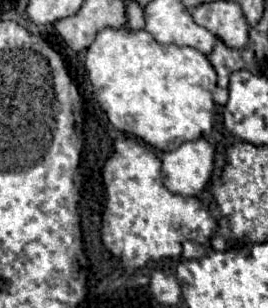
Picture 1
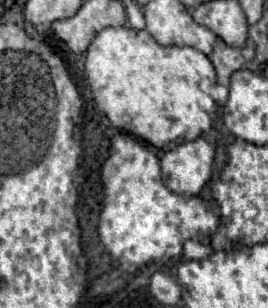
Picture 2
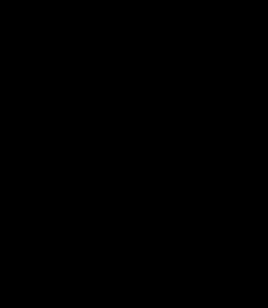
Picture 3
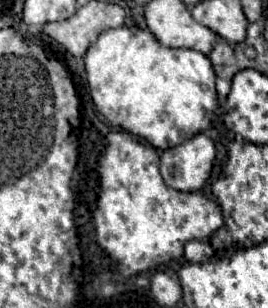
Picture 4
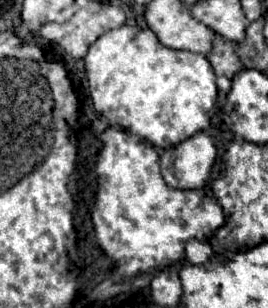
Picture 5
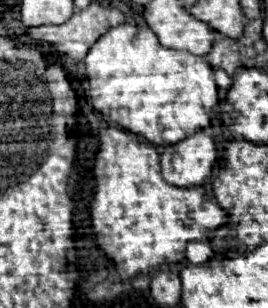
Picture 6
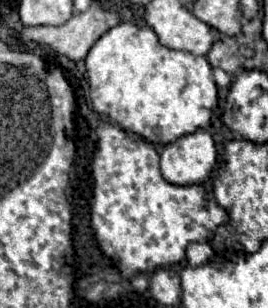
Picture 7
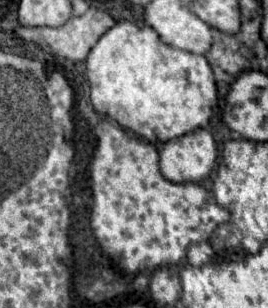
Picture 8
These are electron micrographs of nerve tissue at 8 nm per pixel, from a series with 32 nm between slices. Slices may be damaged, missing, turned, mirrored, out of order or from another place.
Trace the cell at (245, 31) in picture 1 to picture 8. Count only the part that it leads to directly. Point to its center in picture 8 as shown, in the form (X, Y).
(220, 8)

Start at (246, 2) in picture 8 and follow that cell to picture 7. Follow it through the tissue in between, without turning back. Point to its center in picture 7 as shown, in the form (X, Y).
(250, 8)

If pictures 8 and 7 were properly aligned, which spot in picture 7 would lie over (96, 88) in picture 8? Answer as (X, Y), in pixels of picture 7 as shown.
(96, 88)

